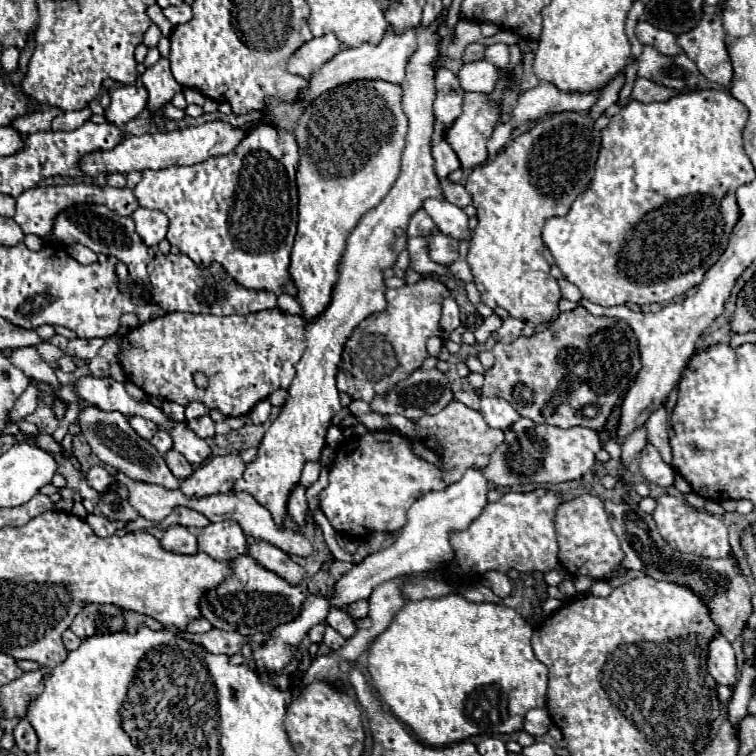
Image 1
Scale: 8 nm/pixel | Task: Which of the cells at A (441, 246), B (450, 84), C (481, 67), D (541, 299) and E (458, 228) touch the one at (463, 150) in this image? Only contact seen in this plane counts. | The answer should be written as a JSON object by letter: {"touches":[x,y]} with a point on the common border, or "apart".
{"A":"apart","B":{"touches":[461,111]},"C":{"touches":[477,92]},"D":{"touches":[479,164]},"E":"apart"}

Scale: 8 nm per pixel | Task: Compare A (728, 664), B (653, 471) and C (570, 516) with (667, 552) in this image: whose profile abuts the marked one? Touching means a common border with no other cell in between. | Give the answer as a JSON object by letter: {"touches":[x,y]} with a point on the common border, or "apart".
{"A":{"touches":[724,636]},"B":"apart","C":{"touches":[615,534]}}

